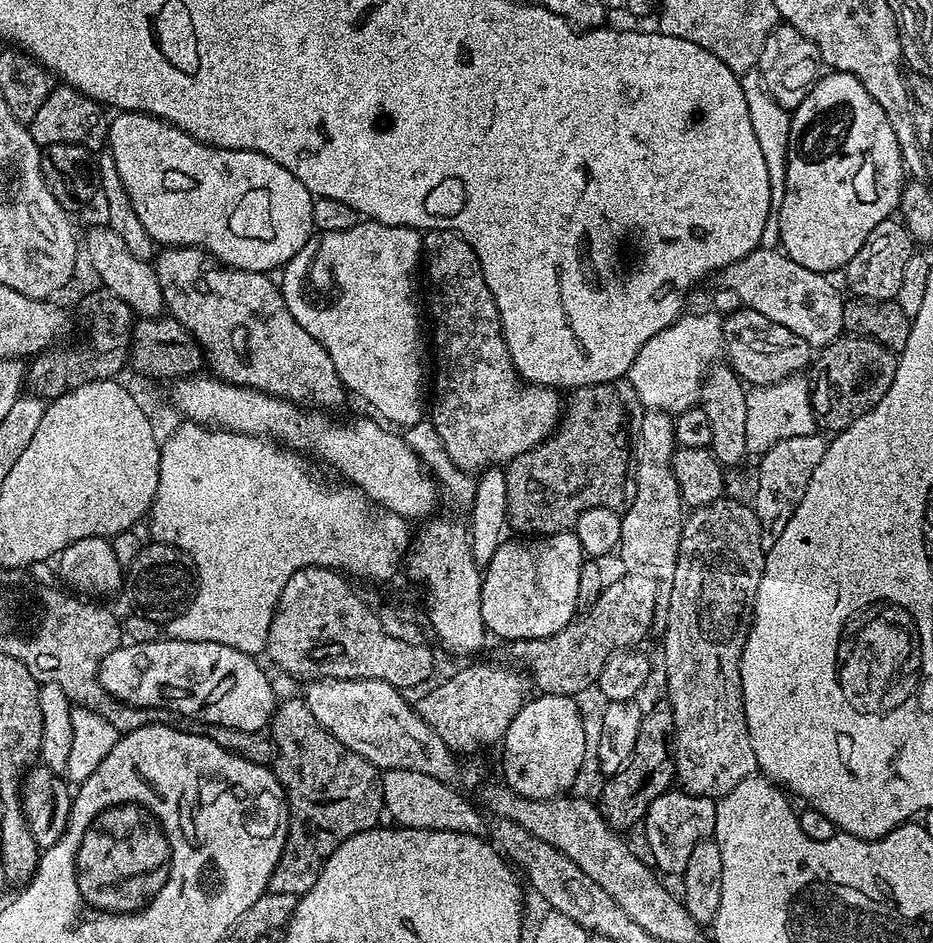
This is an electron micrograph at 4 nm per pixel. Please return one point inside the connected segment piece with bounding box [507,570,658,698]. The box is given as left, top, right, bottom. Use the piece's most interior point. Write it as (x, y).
(567, 663)

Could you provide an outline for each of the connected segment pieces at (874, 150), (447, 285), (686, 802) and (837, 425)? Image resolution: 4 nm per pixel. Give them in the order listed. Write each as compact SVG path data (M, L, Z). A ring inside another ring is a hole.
M832 70L821 75L791 117L786 182L778 217L779 247L794 262L798 262L798 266L832 274L835 268L847 268L850 258L862 250L862 242L866 242L870 230L899 209L900 195L906 183L904 159L898 138L894 138L894 126L890 126L890 118L886 118L886 110L870 98L866 86L862 86L854 74Z
M428 230L422 236L422 260L428 264L428 292L432 295L432 316L436 319L436 356L440 359L440 373L436 376L436 388L440 393L436 396L436 405L431 405L430 419L438 430L438 438L442 438L442 446L446 446L446 454L458 465L462 471L469 474L479 474L493 466L507 465L518 454L526 454L534 446L547 440L556 431L562 419L561 393L554 388L547 388L545 384L529 384L522 382L516 374L516 367L512 364L512 356L504 341L504 332L500 328L500 315L496 309L496 303L492 301L490 290L486 286L486 278L482 274L482 266L474 254L474 250L460 237L459 232L447 232L446 230Z
M683 790L666 791L654 798L654 802L650 802L642 821L642 829L644 840L648 843L648 852L652 855L651 863L661 873L669 872L676 877L684 873L686 862L690 862L690 854L698 842L709 839L715 833L716 806L717 801L713 797L696 796Z
M851 334L837 336L831 344L826 344L819 349L817 356L820 357L817 360L815 357L814 360L816 381L813 379L810 384L812 412L816 415L817 425L821 429L825 428L823 431L828 434L846 430L854 422L858 422L858 418L862 418L862 414L866 414L871 408L878 406L878 402L882 402L886 390L890 390L890 386L894 382L894 374L898 363L897 353L890 351L886 346L870 339L869 336L854 336Z

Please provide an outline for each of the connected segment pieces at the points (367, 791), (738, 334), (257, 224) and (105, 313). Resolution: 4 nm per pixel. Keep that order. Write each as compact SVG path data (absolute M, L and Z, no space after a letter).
M300 698L281 699L277 703L270 721L270 737L276 748L274 771L284 788L284 799L288 801L288 833L286 846L278 858L278 866L274 866L274 874L270 874L268 891L274 894L294 894L299 898L310 890L310 886L314 886L314 882L318 882L318 874L339 844L381 823L380 816L385 815L380 781L382 772L361 754L342 746L338 738L334 738L316 721L314 714L310 714Z
M743 306L737 307L737 312L723 317L724 346L727 363L735 370L737 376L748 386L773 384L788 376L803 373L804 367L809 367L810 345L798 334L786 330L786 326L778 326L778 322L770 322L766 314L758 314Z
M117 111L108 121L106 148L114 154L118 178L134 202L134 214L157 245L202 248L229 268L268 274L271 268L283 269L313 239L312 192L274 158L250 150L213 148L147 112Z
M96 286L80 300L80 316L88 323L88 340L72 344L69 348L53 347L47 352L39 352L31 357L26 368L26 388L31 395L51 402L86 382L111 380L119 377L130 360L132 326L134 313L117 296L110 294L102 286Z

